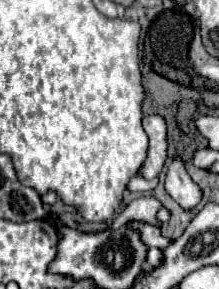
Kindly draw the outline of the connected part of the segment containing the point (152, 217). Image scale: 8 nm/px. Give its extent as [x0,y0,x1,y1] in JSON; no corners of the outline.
[110,197,162,229]

